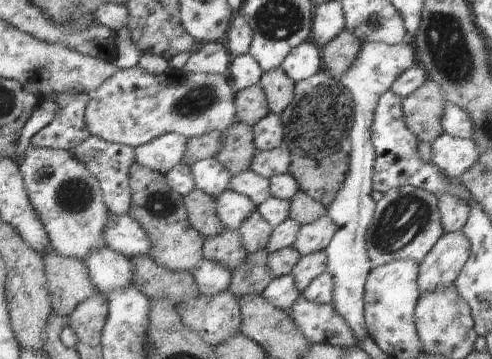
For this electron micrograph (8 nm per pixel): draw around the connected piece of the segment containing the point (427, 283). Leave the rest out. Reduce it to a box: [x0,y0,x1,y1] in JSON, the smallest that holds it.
[417,230,470,295]

